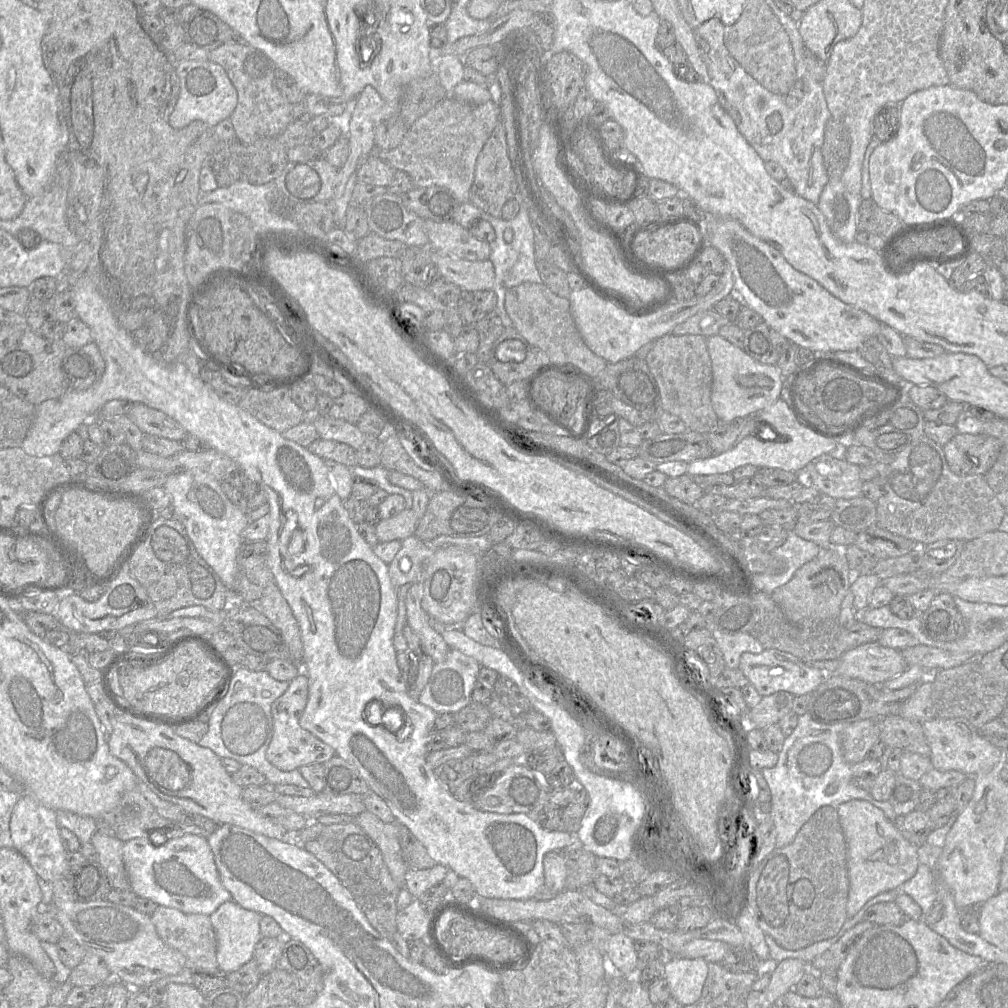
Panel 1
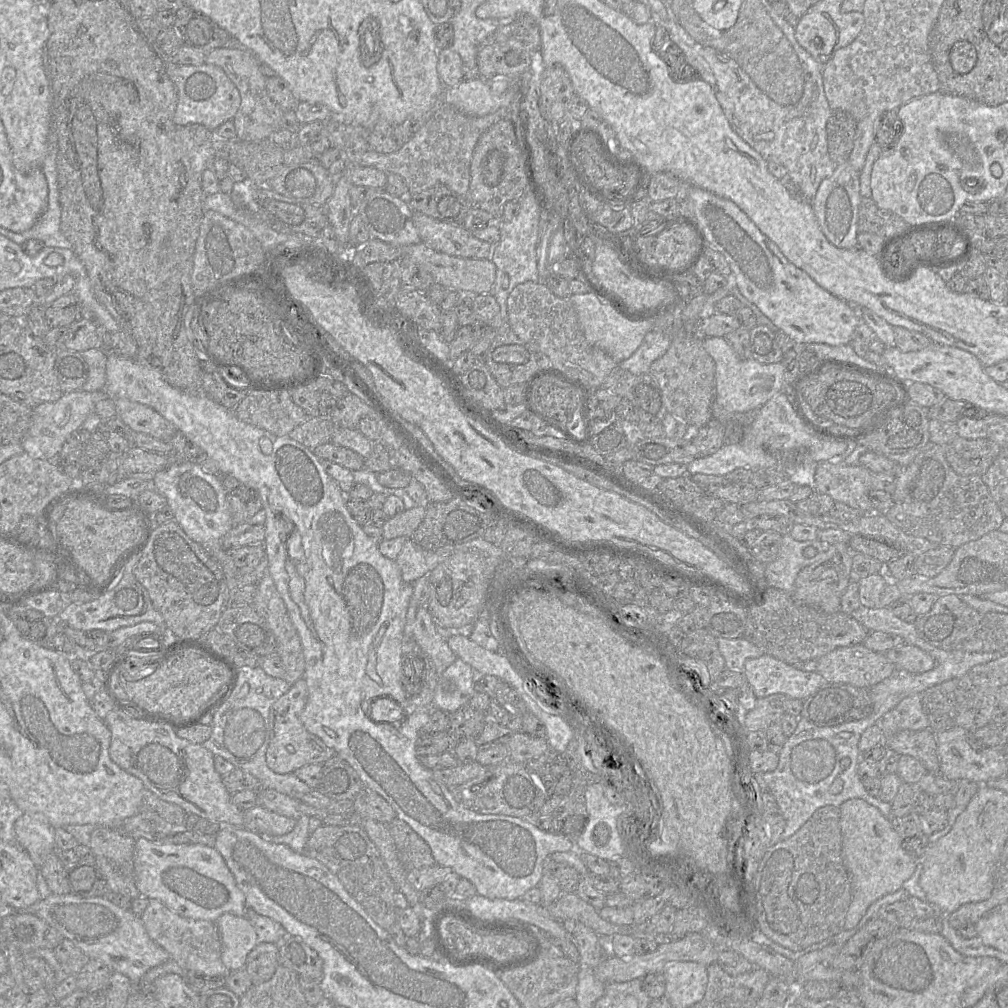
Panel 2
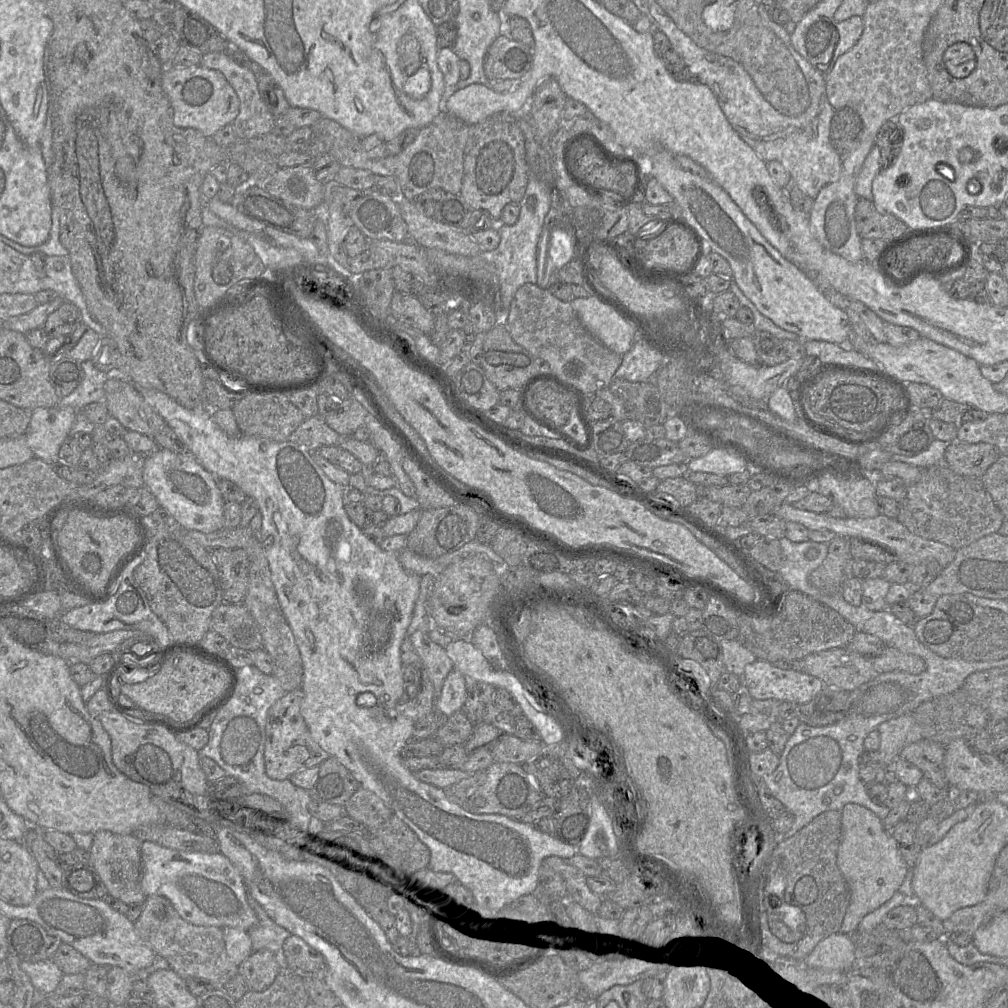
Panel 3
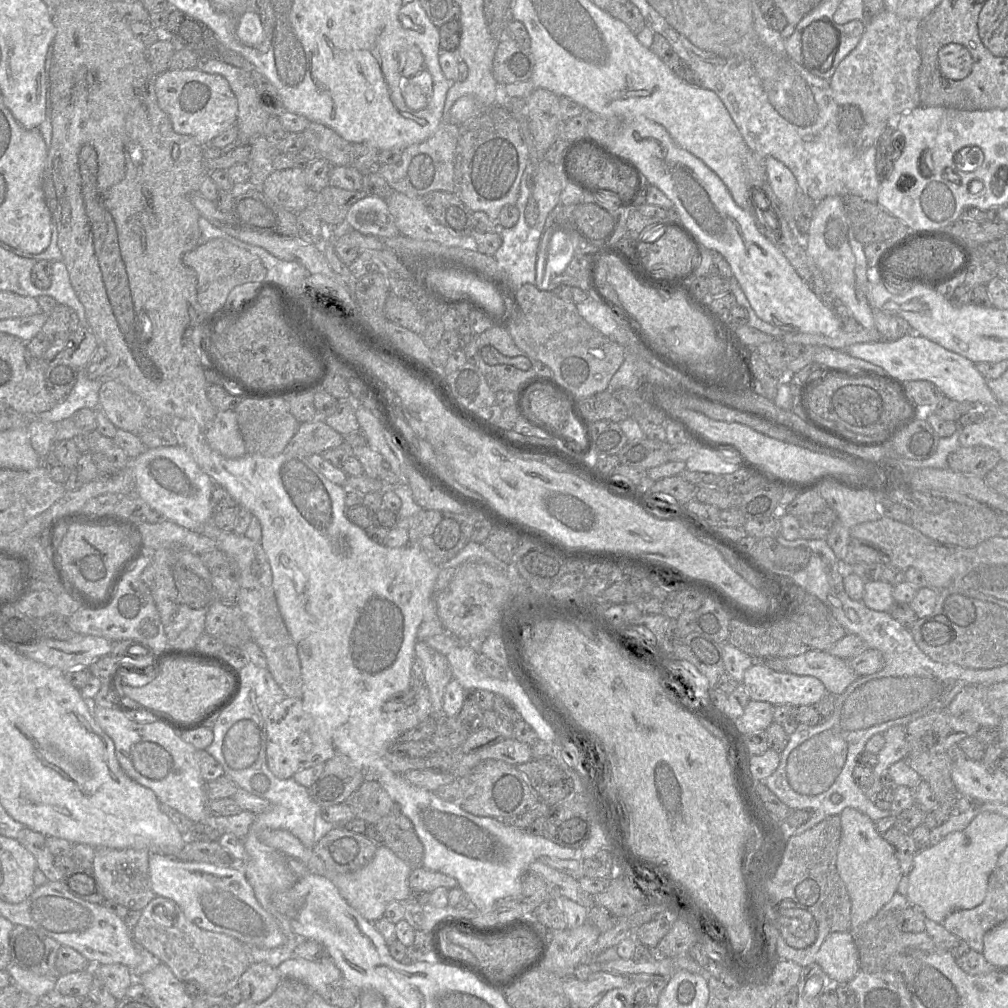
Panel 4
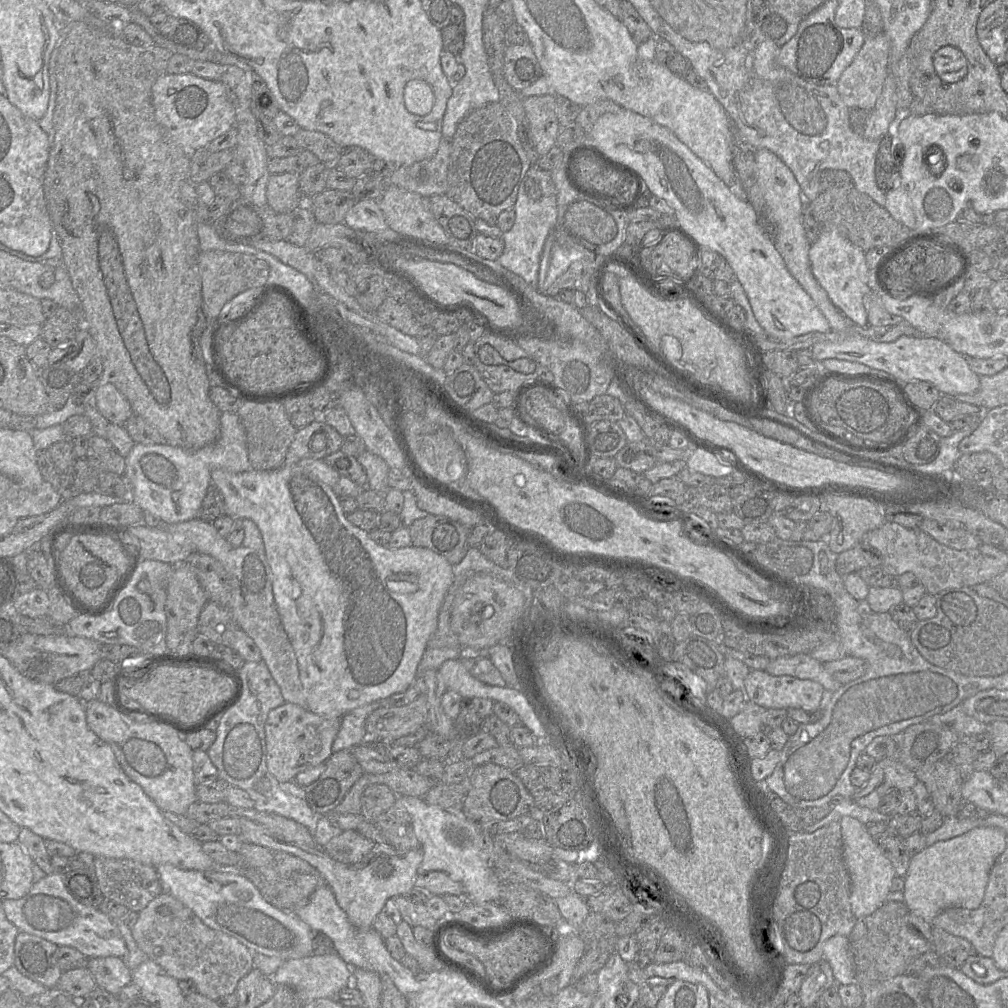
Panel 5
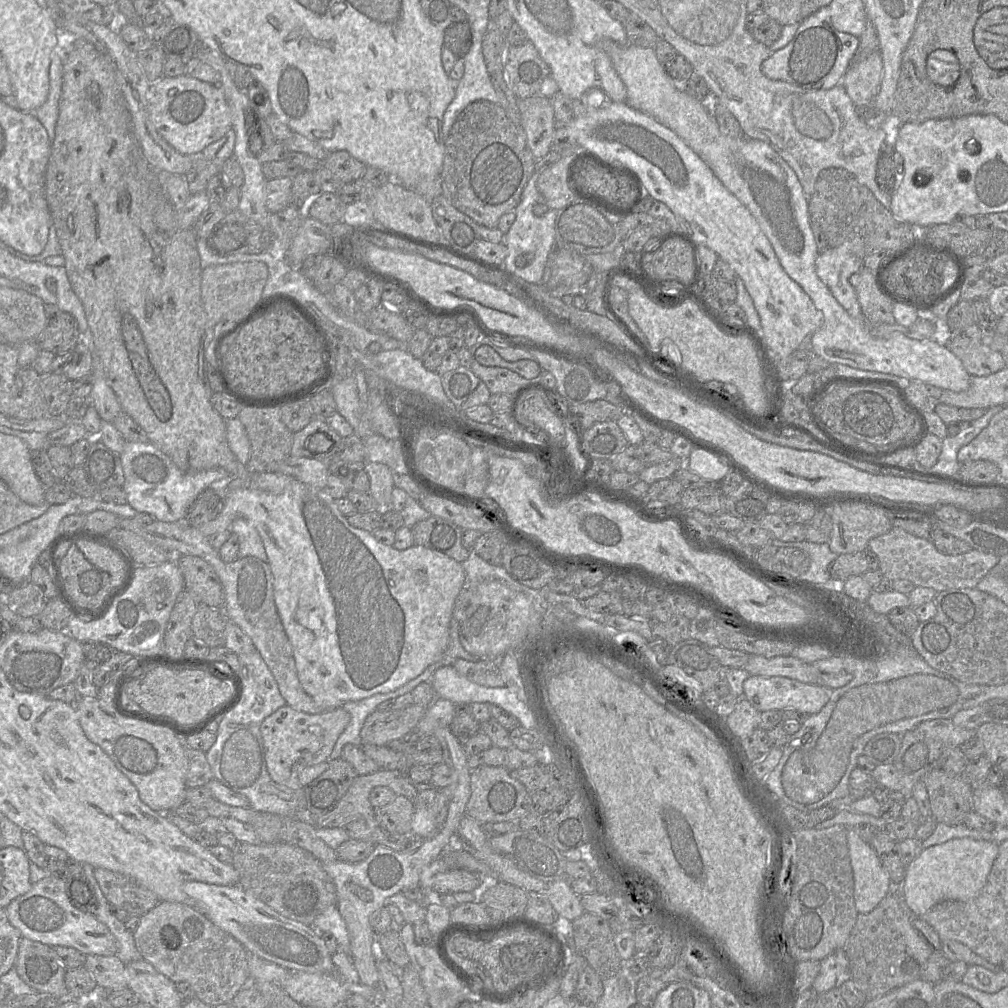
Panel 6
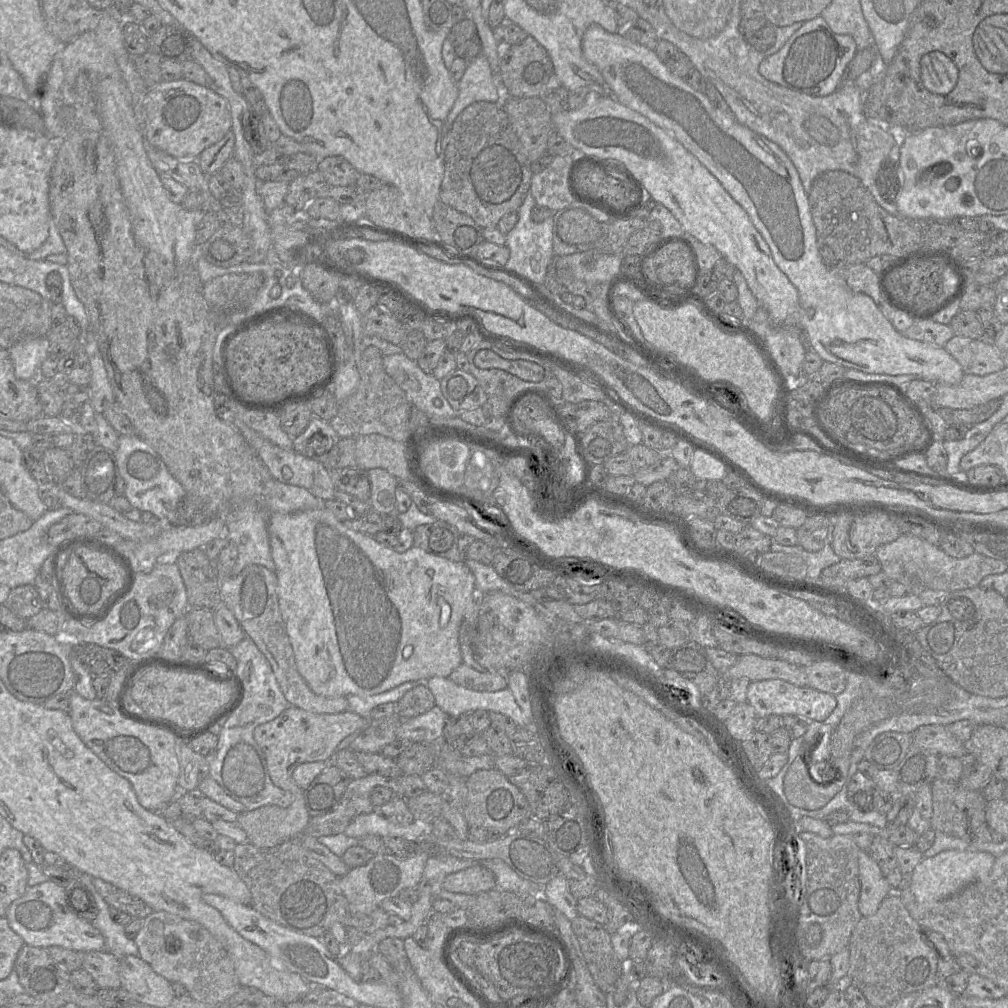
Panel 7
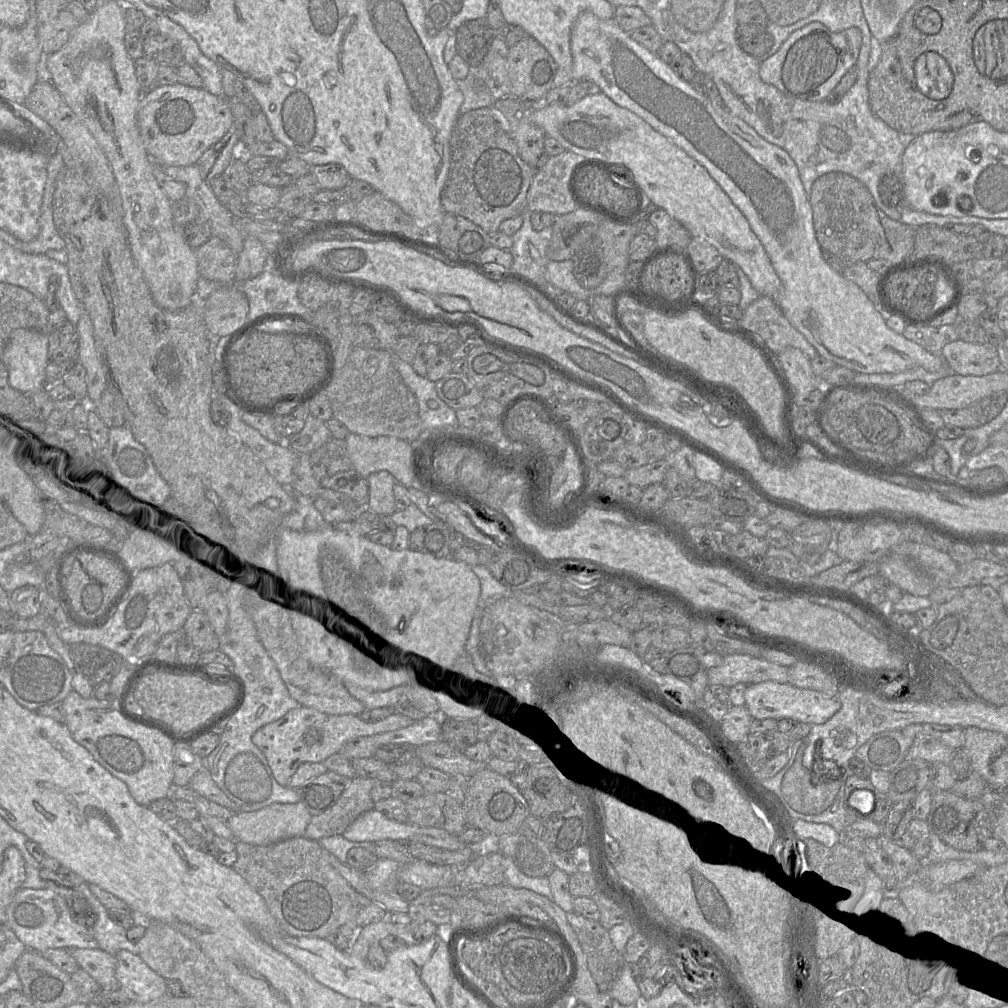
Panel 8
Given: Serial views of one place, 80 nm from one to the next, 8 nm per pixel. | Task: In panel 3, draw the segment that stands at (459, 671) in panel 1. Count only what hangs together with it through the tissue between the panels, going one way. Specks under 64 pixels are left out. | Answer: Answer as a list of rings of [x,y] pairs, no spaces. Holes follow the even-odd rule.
[[[453,669],[444,680],[441,692],[435,701],[435,710],[449,717],[462,709],[467,698],[467,679],[458,670]]]

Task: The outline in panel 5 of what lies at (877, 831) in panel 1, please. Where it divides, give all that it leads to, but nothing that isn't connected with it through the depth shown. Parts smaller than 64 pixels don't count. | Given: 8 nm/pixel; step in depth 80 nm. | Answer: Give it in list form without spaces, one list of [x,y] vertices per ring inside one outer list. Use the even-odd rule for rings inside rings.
[[[850,816],[842,817],[840,824],[843,841],[843,860],[851,881],[851,910],[857,919],[861,919],[871,915],[887,901],[896,873],[893,865],[884,855],[876,840],[868,833],[865,824]]]

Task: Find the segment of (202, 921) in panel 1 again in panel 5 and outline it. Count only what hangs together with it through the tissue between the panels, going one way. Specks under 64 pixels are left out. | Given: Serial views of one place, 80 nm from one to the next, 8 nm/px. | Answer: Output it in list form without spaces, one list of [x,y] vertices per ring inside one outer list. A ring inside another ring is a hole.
[[[166,893],[157,896],[139,912],[132,935],[149,960],[178,981],[193,981],[196,993],[211,1000],[218,1001],[234,993],[238,982],[254,968],[253,953],[245,945],[209,928],[183,903]]]

